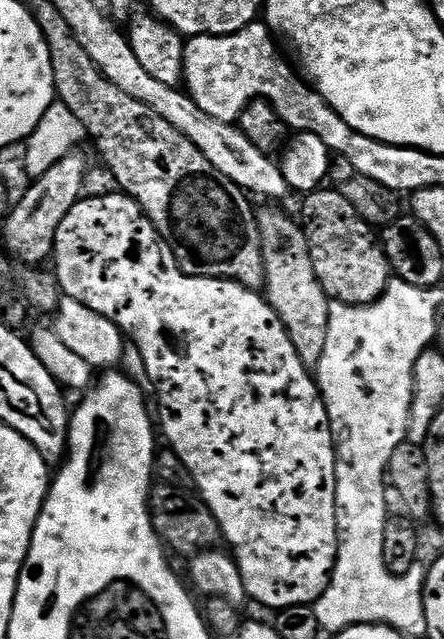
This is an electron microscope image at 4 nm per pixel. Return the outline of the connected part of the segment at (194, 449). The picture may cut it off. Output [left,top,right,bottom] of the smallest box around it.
[53,192,339,611]

